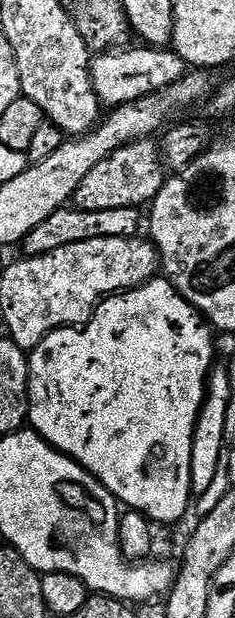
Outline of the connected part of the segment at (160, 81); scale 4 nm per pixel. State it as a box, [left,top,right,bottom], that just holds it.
[91,48,188,108]

